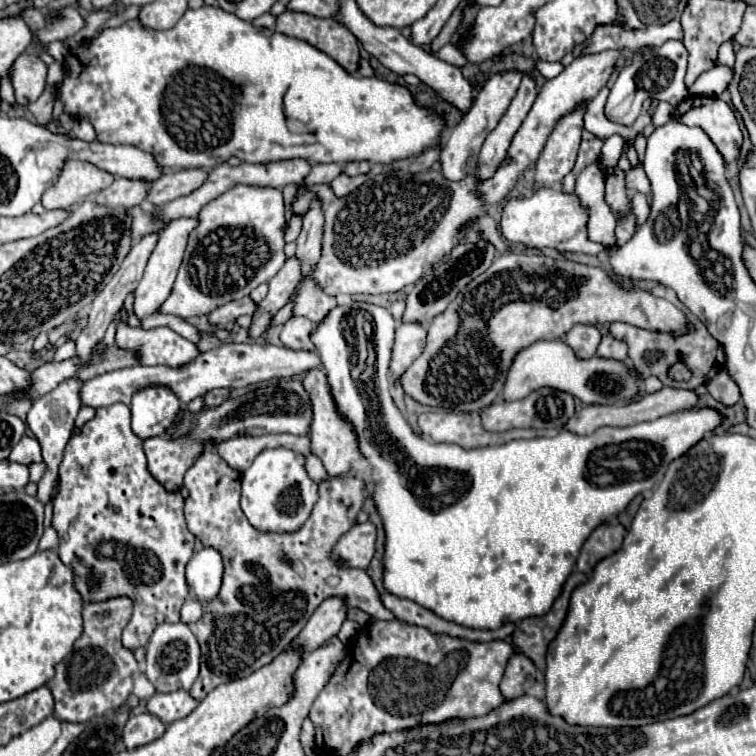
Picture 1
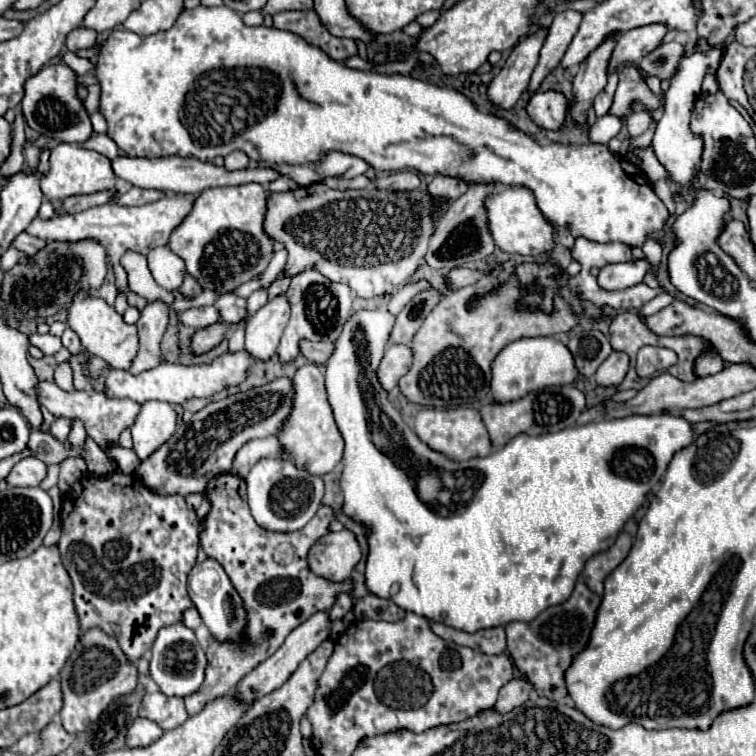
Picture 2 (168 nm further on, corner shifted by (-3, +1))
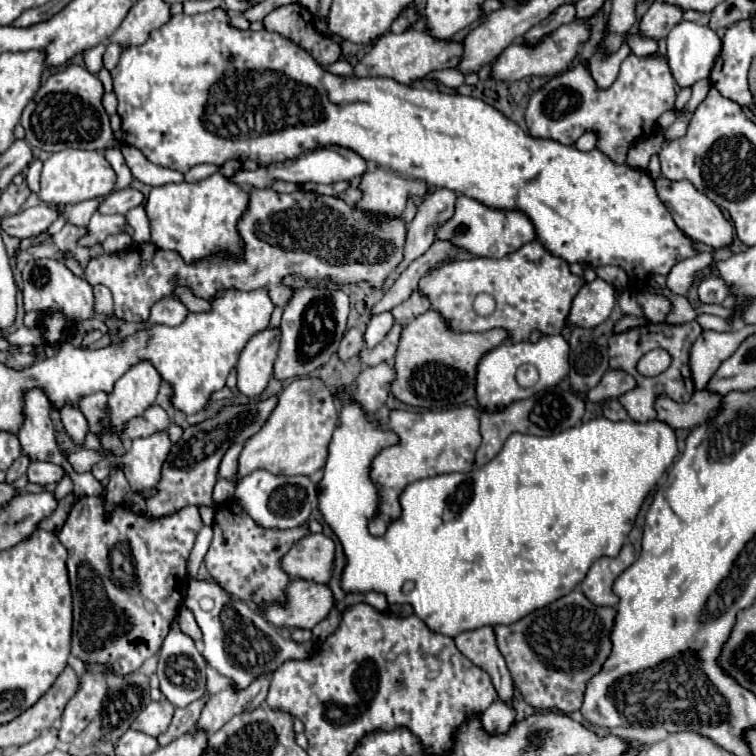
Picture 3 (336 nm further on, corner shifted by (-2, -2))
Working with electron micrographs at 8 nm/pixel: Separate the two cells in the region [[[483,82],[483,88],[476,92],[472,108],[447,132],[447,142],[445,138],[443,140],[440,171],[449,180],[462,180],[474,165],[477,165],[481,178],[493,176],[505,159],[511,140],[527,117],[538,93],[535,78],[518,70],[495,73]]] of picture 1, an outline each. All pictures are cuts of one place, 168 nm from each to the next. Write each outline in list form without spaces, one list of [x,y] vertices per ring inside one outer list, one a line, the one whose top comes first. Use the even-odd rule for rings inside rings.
[[[514,70],[495,73],[488,80],[483,81],[483,88],[476,92],[472,108],[468,109],[467,114],[464,114],[458,124],[447,132],[446,136],[449,136],[447,142],[445,138],[443,140],[443,147],[439,157],[442,164],[440,171],[449,180],[462,180],[470,172],[471,168],[477,165],[479,153],[487,134],[497,126],[497,123],[509,108],[509,103],[517,93],[522,77],[524,77],[524,74],[521,71]]]
[[[524,75],[517,93],[509,103],[509,108],[482,144],[477,163],[477,172],[481,178],[493,176],[499,164],[505,159],[511,140],[527,117],[537,93],[535,78]]]

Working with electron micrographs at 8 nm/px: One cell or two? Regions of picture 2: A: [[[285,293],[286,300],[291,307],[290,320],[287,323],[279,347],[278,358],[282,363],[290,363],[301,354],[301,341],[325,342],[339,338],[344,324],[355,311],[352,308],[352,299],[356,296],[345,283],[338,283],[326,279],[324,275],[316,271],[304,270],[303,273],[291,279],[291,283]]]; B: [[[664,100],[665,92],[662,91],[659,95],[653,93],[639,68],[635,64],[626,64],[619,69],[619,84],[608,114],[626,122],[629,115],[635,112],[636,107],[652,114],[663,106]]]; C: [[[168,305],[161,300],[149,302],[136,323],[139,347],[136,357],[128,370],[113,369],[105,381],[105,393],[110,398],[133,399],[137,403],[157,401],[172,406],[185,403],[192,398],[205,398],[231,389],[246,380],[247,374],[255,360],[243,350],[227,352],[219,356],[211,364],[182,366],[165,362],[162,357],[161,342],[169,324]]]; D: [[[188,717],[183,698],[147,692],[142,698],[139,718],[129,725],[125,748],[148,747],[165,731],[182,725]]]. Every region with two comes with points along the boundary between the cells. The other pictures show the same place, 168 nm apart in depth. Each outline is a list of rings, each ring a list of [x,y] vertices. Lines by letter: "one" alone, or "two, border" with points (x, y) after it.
A: one
B: one
C: two, border (165, 362), (161, 362), (155, 367), (137, 374), (132, 374), (126, 370)
D: two, border (139, 717), (142, 716), (153, 720), (164, 731)

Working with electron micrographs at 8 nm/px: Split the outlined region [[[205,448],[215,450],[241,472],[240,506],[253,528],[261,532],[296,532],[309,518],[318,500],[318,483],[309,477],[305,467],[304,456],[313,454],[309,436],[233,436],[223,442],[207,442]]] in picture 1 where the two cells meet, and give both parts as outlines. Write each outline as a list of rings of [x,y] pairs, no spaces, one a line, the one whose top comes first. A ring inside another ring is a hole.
[[[268,434],[256,437],[233,436],[223,442],[205,443],[206,449],[215,450],[229,466],[241,473],[249,467],[259,452],[277,447],[290,448],[303,456],[313,454],[309,436],[293,436],[291,434]]]
[[[290,448],[266,449],[241,473],[240,506],[249,524],[261,532],[296,532],[318,500],[318,483],[307,474],[305,458]]]

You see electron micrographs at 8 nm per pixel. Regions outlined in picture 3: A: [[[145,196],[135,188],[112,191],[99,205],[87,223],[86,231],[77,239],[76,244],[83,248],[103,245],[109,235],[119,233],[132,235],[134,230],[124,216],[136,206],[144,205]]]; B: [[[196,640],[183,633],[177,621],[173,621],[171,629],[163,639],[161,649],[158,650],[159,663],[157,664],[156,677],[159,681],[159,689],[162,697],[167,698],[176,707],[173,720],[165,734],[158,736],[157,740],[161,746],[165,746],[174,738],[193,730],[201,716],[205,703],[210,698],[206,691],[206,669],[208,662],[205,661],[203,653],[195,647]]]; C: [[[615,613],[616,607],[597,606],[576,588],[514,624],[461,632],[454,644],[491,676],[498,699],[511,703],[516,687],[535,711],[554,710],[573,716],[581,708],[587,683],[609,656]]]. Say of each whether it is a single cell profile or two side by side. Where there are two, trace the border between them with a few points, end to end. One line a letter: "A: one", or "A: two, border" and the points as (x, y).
A: two, border (98, 210), (100, 213), (121, 213), (123, 215)
B: two, border (205, 690), (200, 697), (187, 705), (176, 707)
C: two, border (494, 627), (498, 650), (502, 655), (514, 686)

